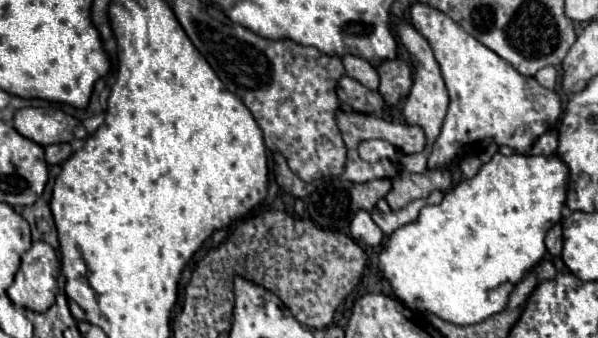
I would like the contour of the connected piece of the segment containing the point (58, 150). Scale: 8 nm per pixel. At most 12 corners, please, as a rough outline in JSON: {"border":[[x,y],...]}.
{"border":[[70,144],[46,146],[48,164],[62,164],[72,154]]}

